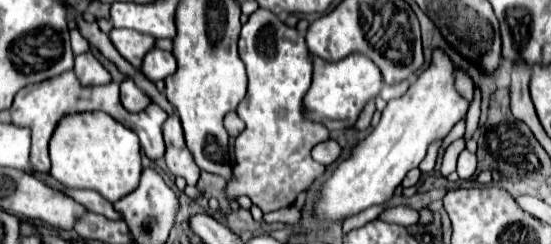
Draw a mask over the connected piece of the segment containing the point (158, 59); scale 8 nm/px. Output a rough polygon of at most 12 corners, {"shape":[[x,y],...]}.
{"shape":[[151,50],[141,72],[151,82],[165,80],[177,70],[171,52]]}

